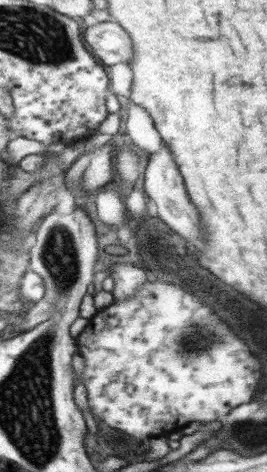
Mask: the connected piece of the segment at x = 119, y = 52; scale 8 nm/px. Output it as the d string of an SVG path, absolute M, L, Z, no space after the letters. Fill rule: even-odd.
M116 20L98 23L93 27L86 27L88 44L109 67L120 62L130 64L137 55L135 40L131 32Z

